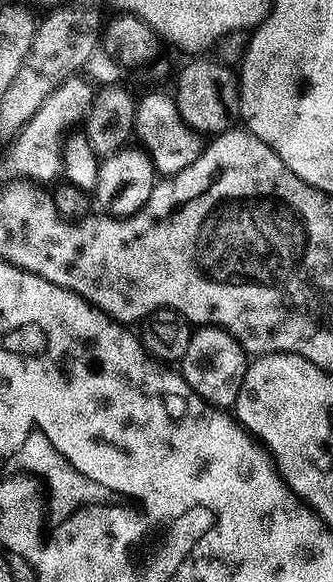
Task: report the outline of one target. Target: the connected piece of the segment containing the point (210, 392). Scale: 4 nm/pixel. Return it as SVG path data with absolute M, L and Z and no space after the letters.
M204 325L192 332L189 348L181 362L181 372L201 399L226 410L235 404L248 364L249 355L229 330L217 325Z

